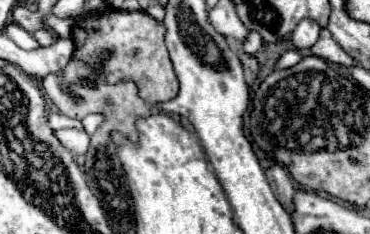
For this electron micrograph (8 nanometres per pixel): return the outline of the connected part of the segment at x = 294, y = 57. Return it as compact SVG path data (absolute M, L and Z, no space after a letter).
M295 48L288 50L276 63L276 69L290 68L302 59L300 52Z

